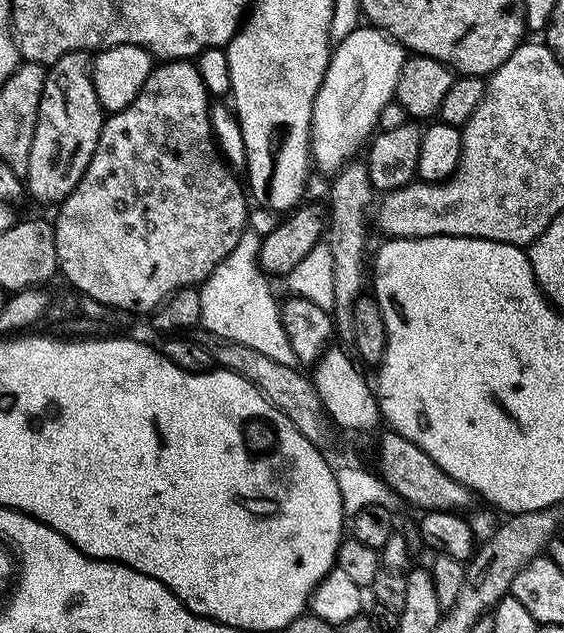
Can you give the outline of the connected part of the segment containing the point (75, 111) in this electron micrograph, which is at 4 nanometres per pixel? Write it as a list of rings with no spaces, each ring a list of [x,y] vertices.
[[[80,51],[61,55],[47,70],[45,87],[41,91],[41,107],[37,115],[37,131],[33,131],[33,147],[29,150],[29,167],[25,174],[25,189],[39,201],[55,201],[62,203],[77,187],[81,175],[85,175],[85,167],[93,159],[93,151],[97,151],[97,139],[103,130],[105,110],[97,99],[97,91],[93,87],[91,74],[92,58]]]

